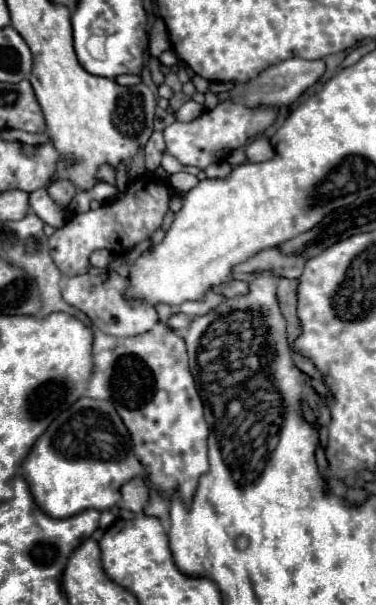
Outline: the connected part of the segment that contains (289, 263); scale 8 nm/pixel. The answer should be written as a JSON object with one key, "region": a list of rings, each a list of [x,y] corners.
{"region":[[[272,247],[272,249],[264,249],[260,253],[256,253],[248,261],[236,265],[232,271],[232,279],[250,281],[250,279],[254,279],[254,275],[258,275],[262,271],[270,271],[274,275],[296,279],[302,275],[304,263],[306,261],[302,259],[302,255],[282,255],[282,251],[278,251],[278,247]]]}

